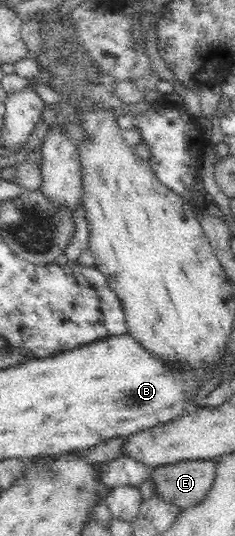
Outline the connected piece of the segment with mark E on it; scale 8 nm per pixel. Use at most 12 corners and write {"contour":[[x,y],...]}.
{"contour":[[214,460],[151,471],[158,495],[198,505],[216,479]]}

